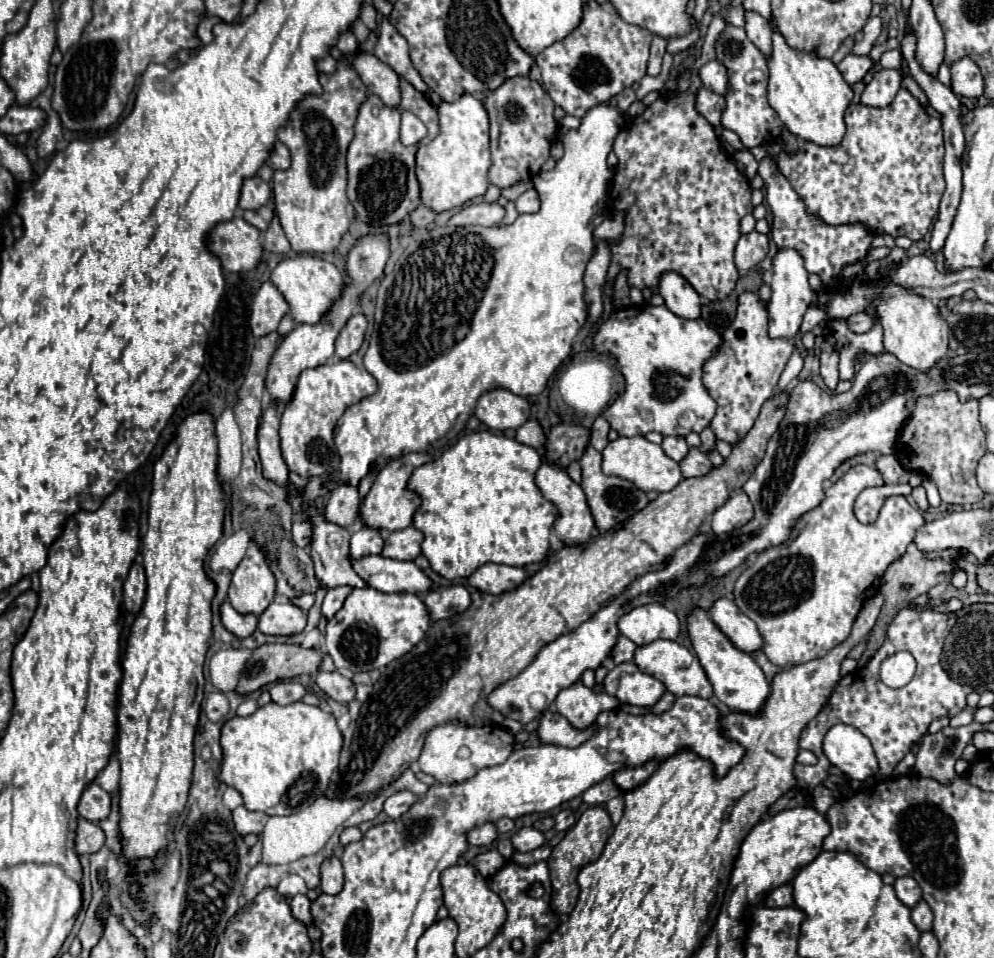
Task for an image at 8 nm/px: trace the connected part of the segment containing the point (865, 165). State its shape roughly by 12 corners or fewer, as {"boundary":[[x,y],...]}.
{"boundary":[[903,87],[780,173],[830,225],[920,241],[944,135]]}

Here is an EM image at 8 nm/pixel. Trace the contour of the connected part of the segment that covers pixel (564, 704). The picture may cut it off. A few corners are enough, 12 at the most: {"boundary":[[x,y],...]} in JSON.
{"boundary":[[580,681],[560,691],[556,711],[584,731],[618,699]]}

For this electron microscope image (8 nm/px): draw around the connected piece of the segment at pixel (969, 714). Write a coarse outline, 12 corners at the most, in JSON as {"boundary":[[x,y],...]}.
{"boundary":[[966,707],[950,719],[952,727],[968,725],[976,707]]}

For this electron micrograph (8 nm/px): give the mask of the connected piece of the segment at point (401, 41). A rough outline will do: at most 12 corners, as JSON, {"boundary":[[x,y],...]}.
{"boundary":[[386,17],[374,55],[420,93],[428,89],[410,63],[406,39]]}

